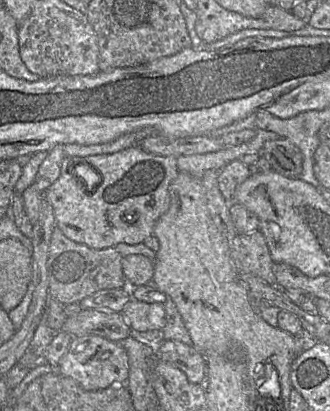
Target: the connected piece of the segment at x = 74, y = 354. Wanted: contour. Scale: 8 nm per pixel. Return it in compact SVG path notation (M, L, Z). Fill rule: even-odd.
M100 336L75 339L58 367L61 375L73 379L86 391L105 390L113 386L126 385L130 372L129 357L122 345Z

